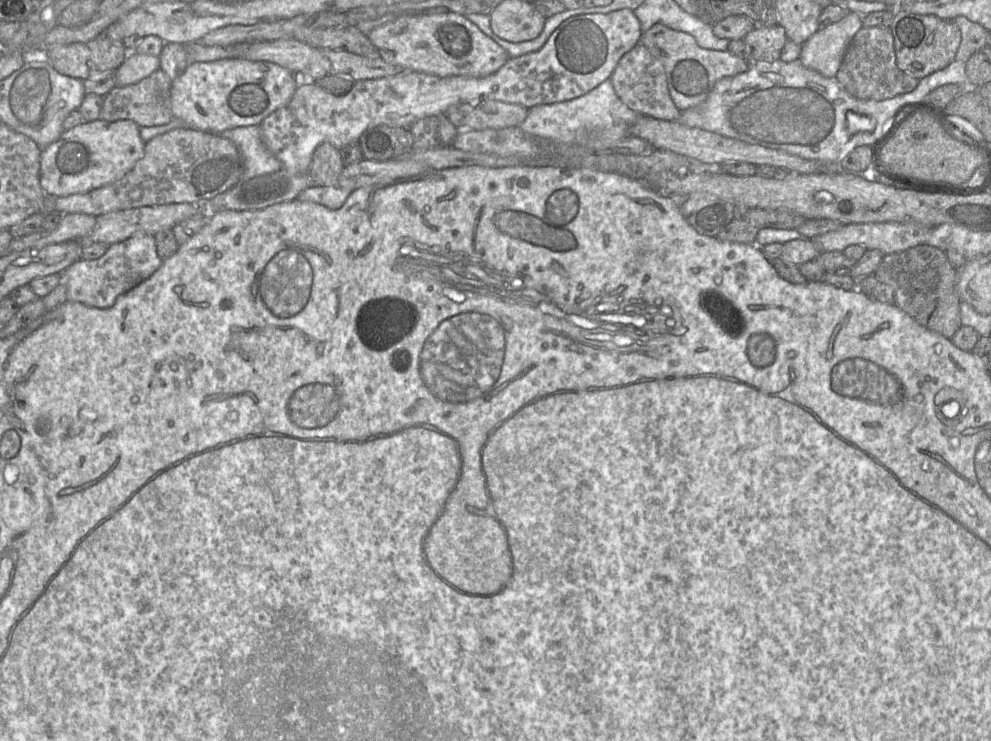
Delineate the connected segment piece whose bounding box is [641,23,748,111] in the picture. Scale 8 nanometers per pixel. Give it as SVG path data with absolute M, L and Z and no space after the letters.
M661 23L654 24L644 32L641 43L663 64L670 96L680 111L704 102L720 79L735 76L748 70L748 65L740 57L727 50L701 48L690 34L673 30Z

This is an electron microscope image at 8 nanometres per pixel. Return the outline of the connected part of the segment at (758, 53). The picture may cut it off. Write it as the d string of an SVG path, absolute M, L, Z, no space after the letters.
M758 24L743 38L748 53L756 62L778 60L787 40L786 32L782 26L762 24Z

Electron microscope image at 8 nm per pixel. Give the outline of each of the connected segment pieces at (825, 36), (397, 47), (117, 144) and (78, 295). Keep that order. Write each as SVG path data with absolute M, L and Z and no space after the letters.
M850 12L846 17L831 25L821 27L803 45L800 54L801 63L815 70L825 77L836 77L845 52L855 36L863 27L863 16L856 12Z
M451 11L400 15L395 20L376 27L367 37L385 62L404 71L438 77L486 77L498 71L510 58L503 48L465 16Z
M97 119L64 131L57 141L45 147L41 153L40 185L45 195L50 198L82 194L121 179L144 156L145 142L140 137L139 128L131 120L108 122Z
M134 235L125 241L111 244L105 254L95 260L78 260L63 273L67 301L80 302L90 307L109 308L116 299L148 279L162 264L157 254L155 237Z

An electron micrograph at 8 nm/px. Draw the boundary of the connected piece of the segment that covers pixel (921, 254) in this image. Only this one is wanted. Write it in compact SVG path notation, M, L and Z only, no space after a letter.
M922 243L903 251L885 254L873 275L893 289L894 304L921 326L949 339L961 327L958 269L951 264L943 250Z

